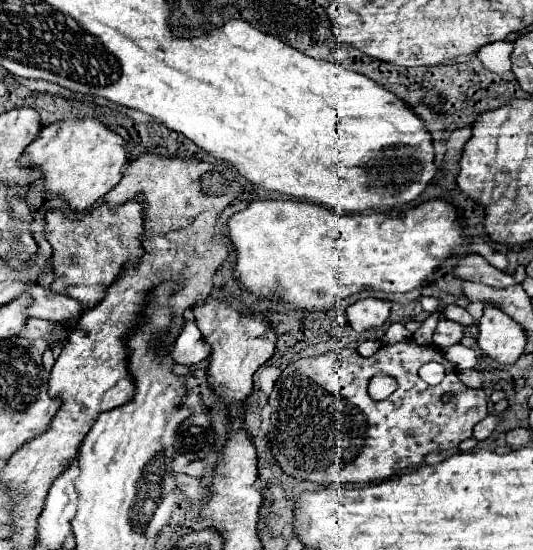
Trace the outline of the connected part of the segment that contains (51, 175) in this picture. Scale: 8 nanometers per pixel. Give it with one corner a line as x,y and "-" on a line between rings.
97,117
65,119
45,125
33,143
23,151
23,165
41,167
47,193
63,197
71,209
83,211
109,193
123,175
127,165
125,139
111,131

